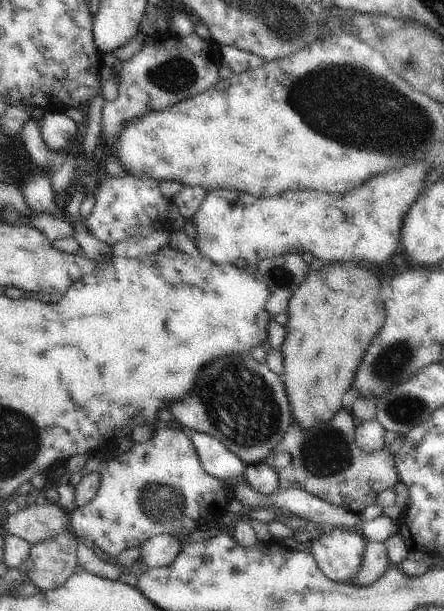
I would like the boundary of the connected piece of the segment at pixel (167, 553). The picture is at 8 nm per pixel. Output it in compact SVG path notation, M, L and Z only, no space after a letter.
M171 533L155 535L142 545L141 568L169 566L184 548L181 538Z

